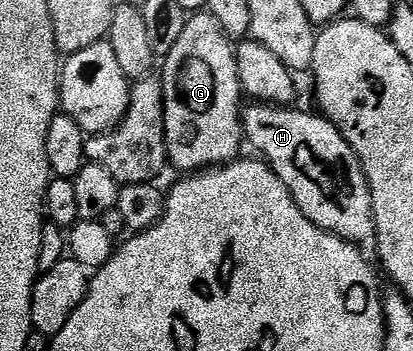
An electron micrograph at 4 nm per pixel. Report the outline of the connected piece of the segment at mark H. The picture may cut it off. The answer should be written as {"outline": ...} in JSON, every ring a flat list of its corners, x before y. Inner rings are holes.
{"outline":[[265,101,255,102,242,112,242,129,247,144,254,146,259,156,270,164,270,168,284,181,288,193,296,201,300,213,315,223,321,231,329,235,339,235,355,245,373,244,376,239,374,229,374,206,370,196,370,186,362,171,362,163,348,145,348,141,338,132,337,127,321,113,293,111,290,105,275,105]]}

